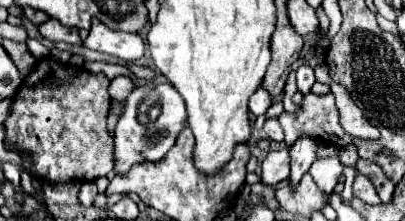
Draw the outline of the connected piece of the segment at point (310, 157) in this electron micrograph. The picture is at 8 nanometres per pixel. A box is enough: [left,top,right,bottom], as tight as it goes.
[289,136,319,186]

